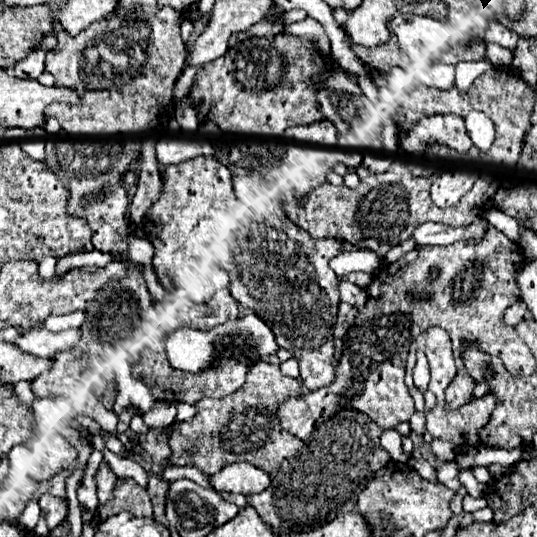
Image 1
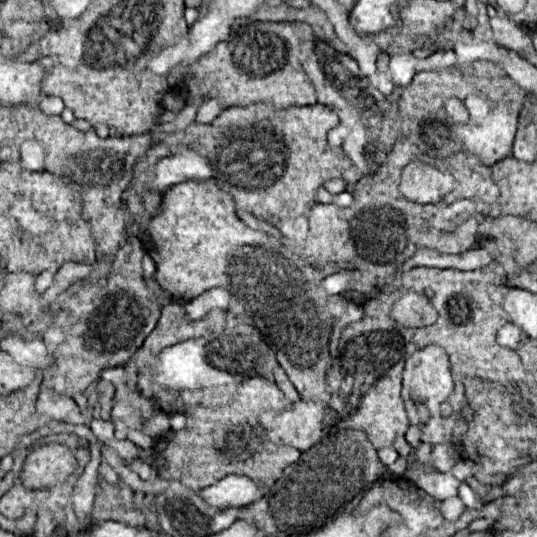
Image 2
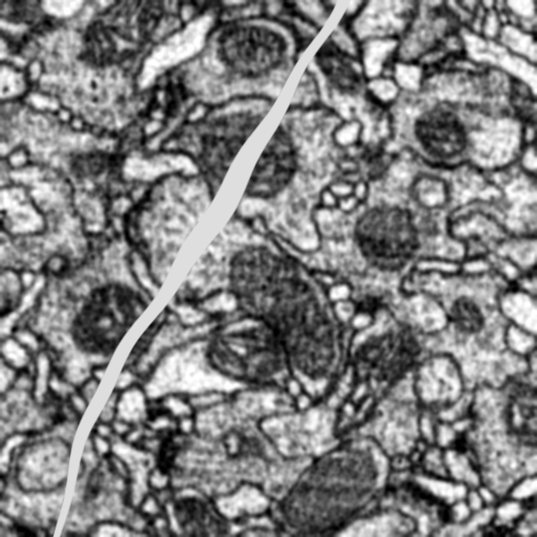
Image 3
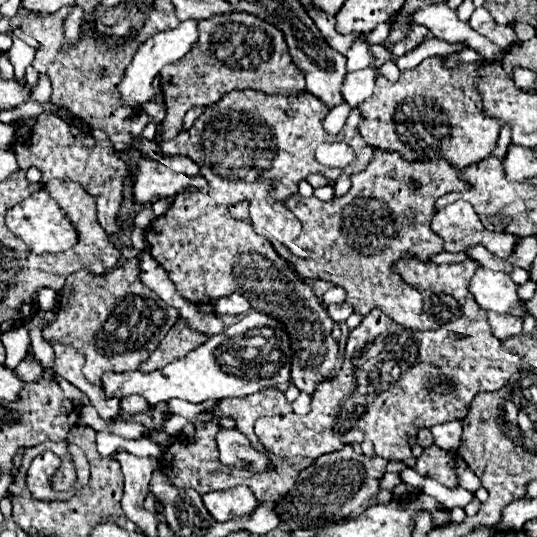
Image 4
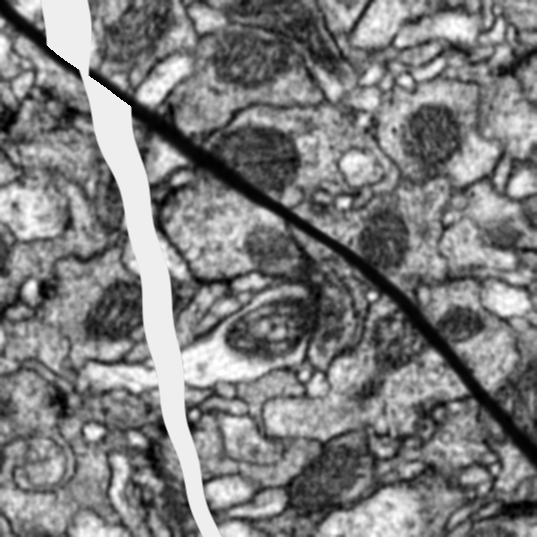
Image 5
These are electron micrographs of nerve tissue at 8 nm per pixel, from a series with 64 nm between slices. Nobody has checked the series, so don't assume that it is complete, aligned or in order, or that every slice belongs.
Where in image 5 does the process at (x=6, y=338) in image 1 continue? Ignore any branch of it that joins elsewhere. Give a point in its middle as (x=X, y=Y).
(x=5, y=366)

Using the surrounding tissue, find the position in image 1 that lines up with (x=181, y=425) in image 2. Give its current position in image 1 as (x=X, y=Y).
(x=185, y=414)

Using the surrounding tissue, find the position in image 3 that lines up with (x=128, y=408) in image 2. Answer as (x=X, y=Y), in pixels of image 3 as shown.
(x=134, y=411)

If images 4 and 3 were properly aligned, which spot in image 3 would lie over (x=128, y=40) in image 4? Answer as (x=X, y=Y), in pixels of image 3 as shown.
(x=135, y=45)

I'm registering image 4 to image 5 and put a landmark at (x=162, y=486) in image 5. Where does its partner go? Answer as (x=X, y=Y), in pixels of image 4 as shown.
(x=175, y=496)

